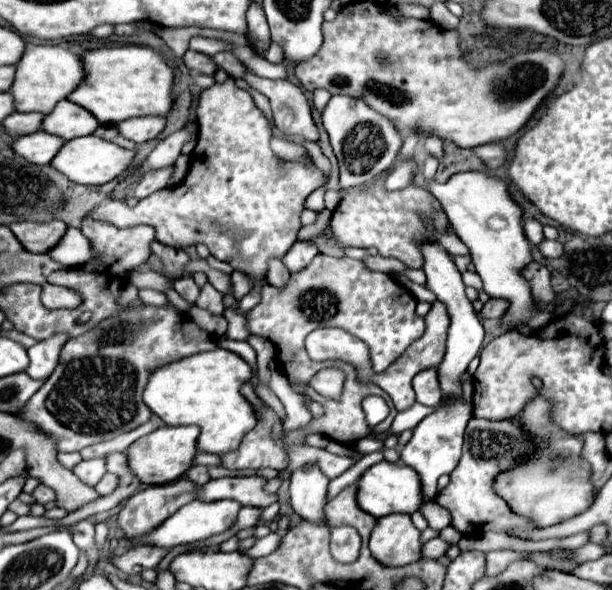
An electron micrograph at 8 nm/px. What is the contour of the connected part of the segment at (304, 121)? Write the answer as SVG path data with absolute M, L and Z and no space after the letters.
M249 69L245 73L245 81L251 89L269 97L273 123L279 131L287 135L303 135L307 141L319 141L319 129L311 117L311 107L307 95L301 87L293 85L285 79L265 79L253 75Z

